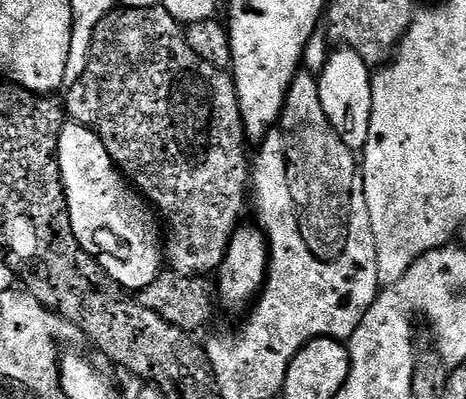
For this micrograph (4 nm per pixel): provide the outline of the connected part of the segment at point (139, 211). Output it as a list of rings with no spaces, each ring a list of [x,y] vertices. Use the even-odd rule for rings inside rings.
[[[75,121],[65,122],[56,156],[60,162],[70,225],[80,248],[98,261],[102,270],[125,291],[145,291],[162,270],[162,227],[153,208],[124,178],[106,145],[102,145],[91,127]]]

